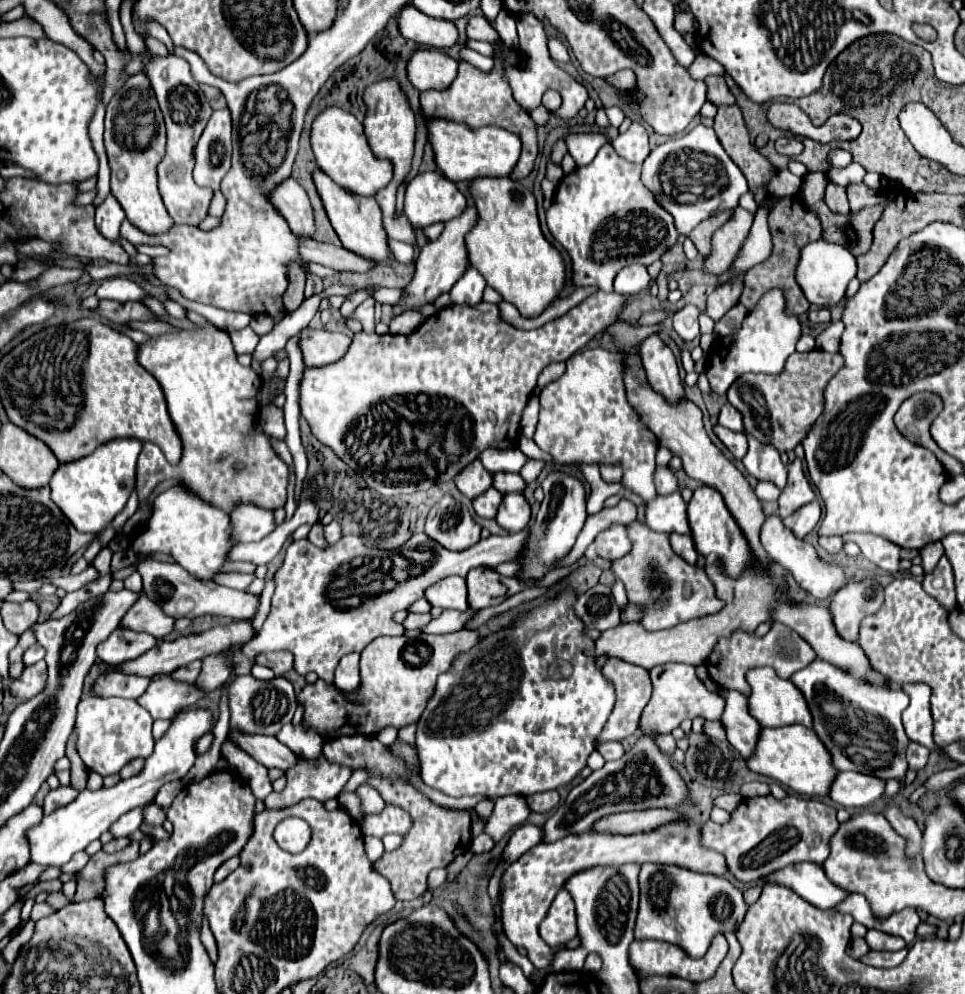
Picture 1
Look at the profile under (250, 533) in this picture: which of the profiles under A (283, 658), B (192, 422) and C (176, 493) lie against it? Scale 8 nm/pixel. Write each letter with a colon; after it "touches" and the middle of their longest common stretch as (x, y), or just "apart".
A: apart
B: touches (252, 505)
C: touches (231, 529)

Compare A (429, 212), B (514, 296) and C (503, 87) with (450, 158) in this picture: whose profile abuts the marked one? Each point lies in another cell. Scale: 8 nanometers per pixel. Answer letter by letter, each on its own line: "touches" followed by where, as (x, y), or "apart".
A: touches (446, 177)
B: touches (490, 177)
C: touches (482, 127)

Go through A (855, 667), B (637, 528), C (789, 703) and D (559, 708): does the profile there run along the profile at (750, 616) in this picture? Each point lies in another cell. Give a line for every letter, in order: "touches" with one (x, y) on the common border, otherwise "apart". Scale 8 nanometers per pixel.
A: touches (773, 610)
B: touches (694, 617)
C: apart
D: touches (592, 649)

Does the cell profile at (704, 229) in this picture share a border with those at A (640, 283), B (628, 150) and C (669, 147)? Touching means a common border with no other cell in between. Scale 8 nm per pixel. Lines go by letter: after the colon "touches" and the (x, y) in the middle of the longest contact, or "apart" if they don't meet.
A: apart
B: apart
C: touches (707, 219)

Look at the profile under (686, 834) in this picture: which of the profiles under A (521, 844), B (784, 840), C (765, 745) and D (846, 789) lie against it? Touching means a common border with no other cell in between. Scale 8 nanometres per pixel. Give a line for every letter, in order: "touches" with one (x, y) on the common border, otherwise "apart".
A: touches (523, 853)
B: touches (712, 849)
C: apart
D: apart

